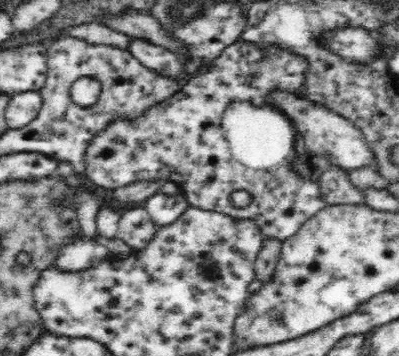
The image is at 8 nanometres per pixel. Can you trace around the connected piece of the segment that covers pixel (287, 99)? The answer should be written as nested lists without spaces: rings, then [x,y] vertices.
[[[276,89],[267,96],[267,101],[271,101],[273,108],[279,108],[293,120],[293,124],[296,130],[302,134],[306,150],[310,154],[331,156],[332,164],[341,167],[346,173],[351,170],[359,170],[363,166],[368,166],[378,172],[377,164],[372,158],[371,148],[368,148],[368,142],[364,140],[363,133],[353,122],[327,109],[326,106],[299,98],[293,92]]]

